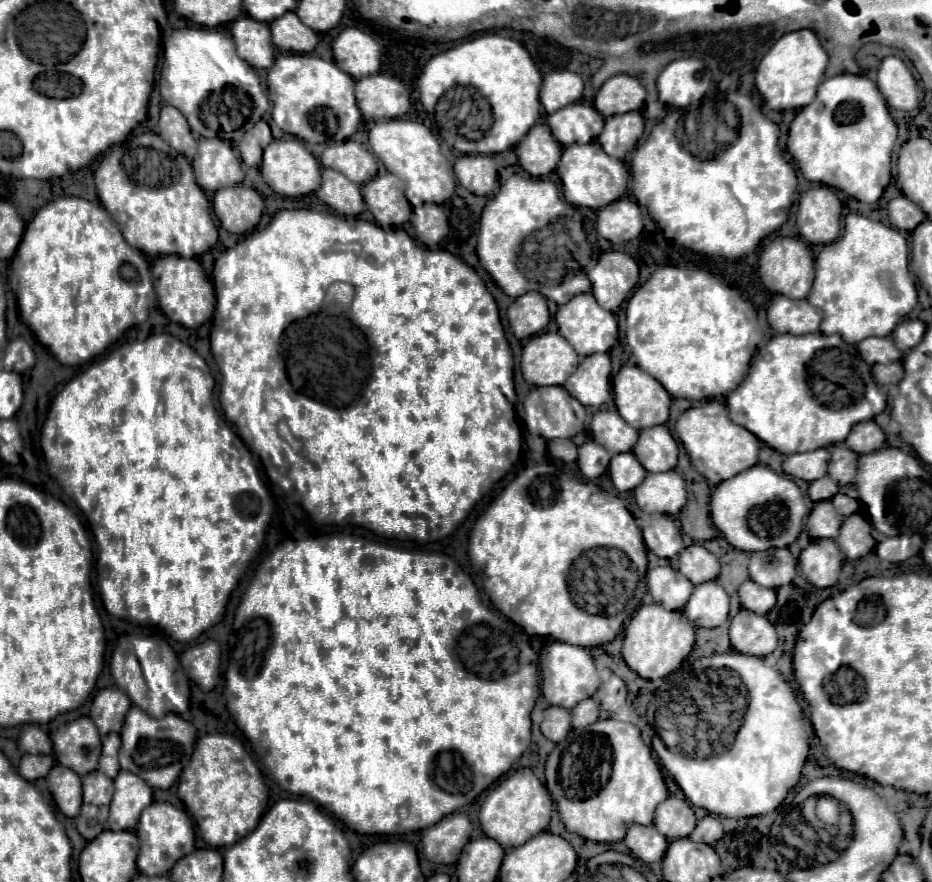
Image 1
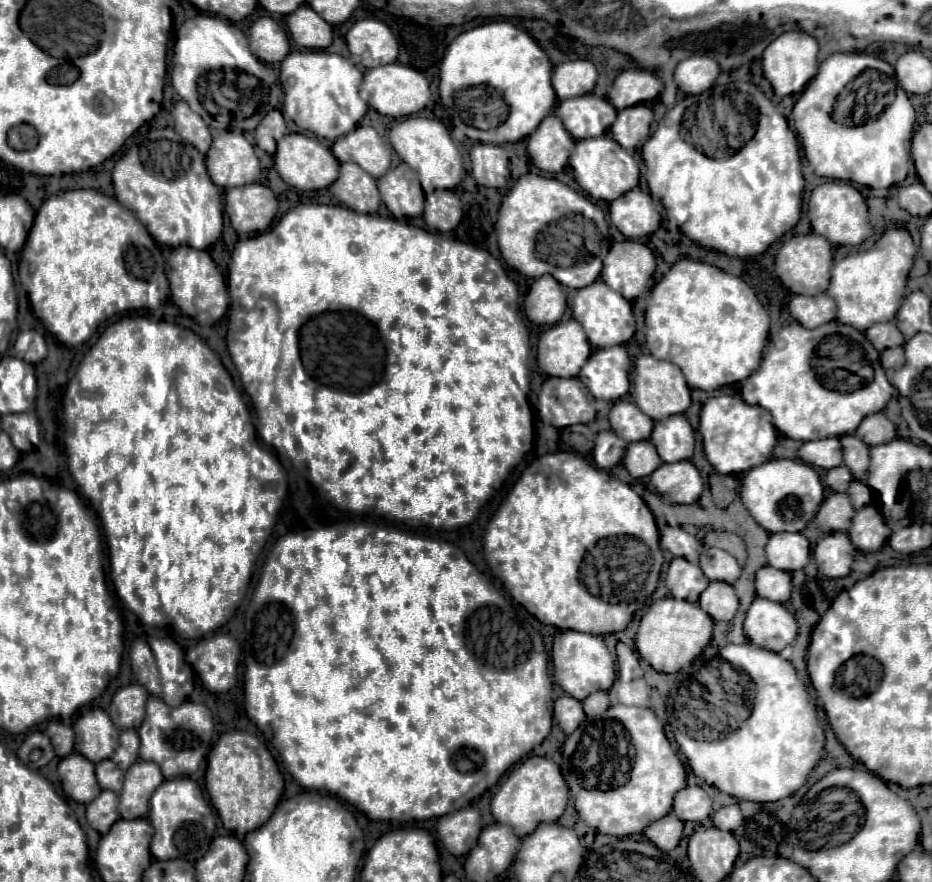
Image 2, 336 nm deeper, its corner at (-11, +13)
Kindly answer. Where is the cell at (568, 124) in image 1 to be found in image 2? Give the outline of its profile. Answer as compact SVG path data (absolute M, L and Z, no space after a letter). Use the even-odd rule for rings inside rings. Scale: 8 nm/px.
M590 93L562 101L556 115L574 139L588 139L608 133L616 119L616 109L606 99Z

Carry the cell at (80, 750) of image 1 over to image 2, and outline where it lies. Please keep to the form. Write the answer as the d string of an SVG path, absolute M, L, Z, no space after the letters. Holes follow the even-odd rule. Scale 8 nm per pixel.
M94 707L80 717L74 723L74 733L74 749L92 763L108 759L114 753L114 747L118 747L120 733L106 715L106 711L102 711L100 707Z

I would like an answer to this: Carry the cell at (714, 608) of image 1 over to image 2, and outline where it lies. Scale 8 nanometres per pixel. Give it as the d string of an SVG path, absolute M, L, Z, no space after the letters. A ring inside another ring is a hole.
M712 581L700 595L698 605L714 621L730 621L738 609L738 597L732 585L722 583L722 581Z

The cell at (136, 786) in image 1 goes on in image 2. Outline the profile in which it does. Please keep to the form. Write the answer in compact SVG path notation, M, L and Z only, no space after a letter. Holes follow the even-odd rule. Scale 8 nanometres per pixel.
M136 761L124 775L124 787L120 793L118 813L124 819L146 817L150 809L150 795L164 781L156 763Z

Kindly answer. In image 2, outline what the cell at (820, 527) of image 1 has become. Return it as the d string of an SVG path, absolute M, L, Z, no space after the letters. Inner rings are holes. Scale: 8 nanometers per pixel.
M832 493L824 499L820 511L816 513L816 527L822 533L848 531L854 517L854 507L846 493Z

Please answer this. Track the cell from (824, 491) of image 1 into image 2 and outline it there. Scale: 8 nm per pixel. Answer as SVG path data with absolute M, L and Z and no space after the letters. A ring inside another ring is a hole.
M840 465L840 467L826 471L826 479L824 479L824 483L832 491L838 491L838 493L844 493L848 489L850 481L852 481L852 475L850 475L850 469L846 465Z

